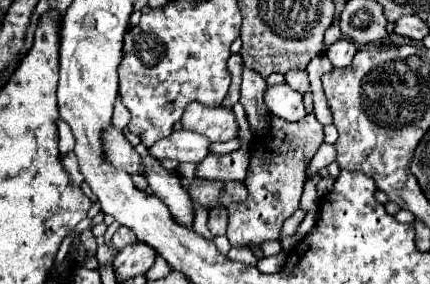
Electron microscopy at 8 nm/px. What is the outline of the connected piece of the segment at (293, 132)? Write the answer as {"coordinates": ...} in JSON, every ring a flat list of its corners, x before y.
{"coordinates":[[307,113,301,121,289,123,271,115,267,135,253,139,249,153,249,169,247,169,247,199,235,205,229,205,229,227,227,237,233,247,259,245,267,239,277,239,281,233,281,225,287,217,291,217,299,209,299,197,303,193,303,185,307,181,305,167,323,143,323,125,315,119,313,113]]}

